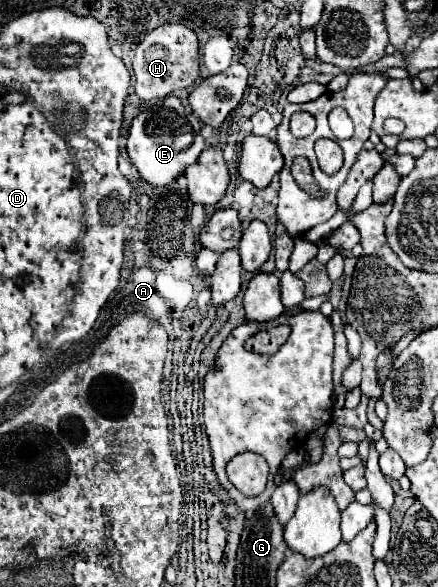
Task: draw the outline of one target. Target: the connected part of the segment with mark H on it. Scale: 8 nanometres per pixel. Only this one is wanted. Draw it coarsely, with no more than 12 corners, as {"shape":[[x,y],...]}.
{"shape":[[163,24],[137,44],[135,94],[165,98],[199,78],[199,40]]}

